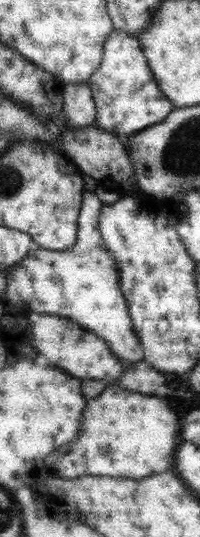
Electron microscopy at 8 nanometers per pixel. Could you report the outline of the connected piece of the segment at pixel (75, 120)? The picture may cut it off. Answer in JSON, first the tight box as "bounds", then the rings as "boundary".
{"bounds":[63,83,96,128],"boundary":[[[86,83],[66,84],[63,87],[65,127],[81,128],[96,125],[96,110],[92,92]]]}

